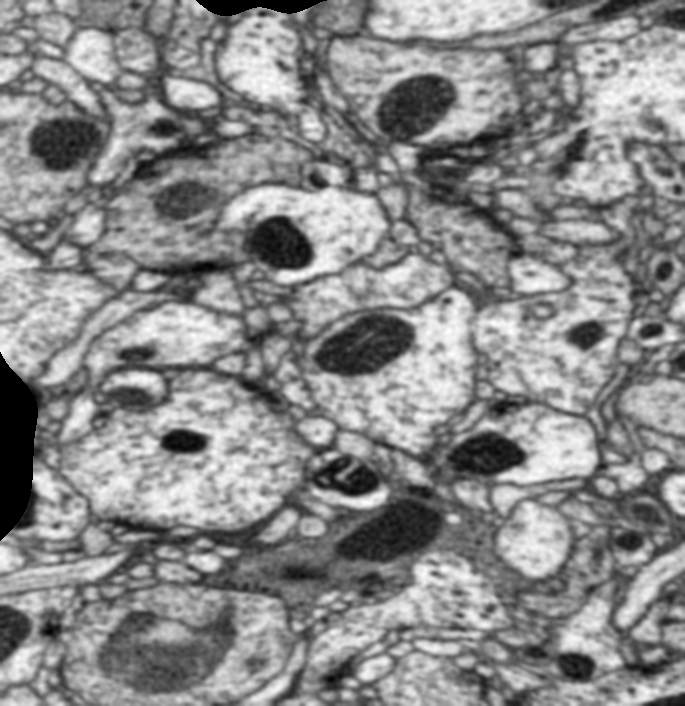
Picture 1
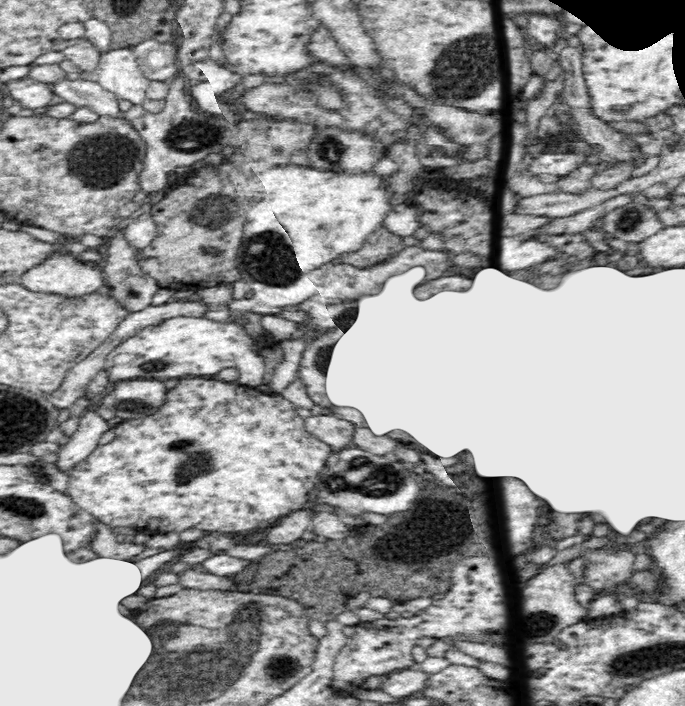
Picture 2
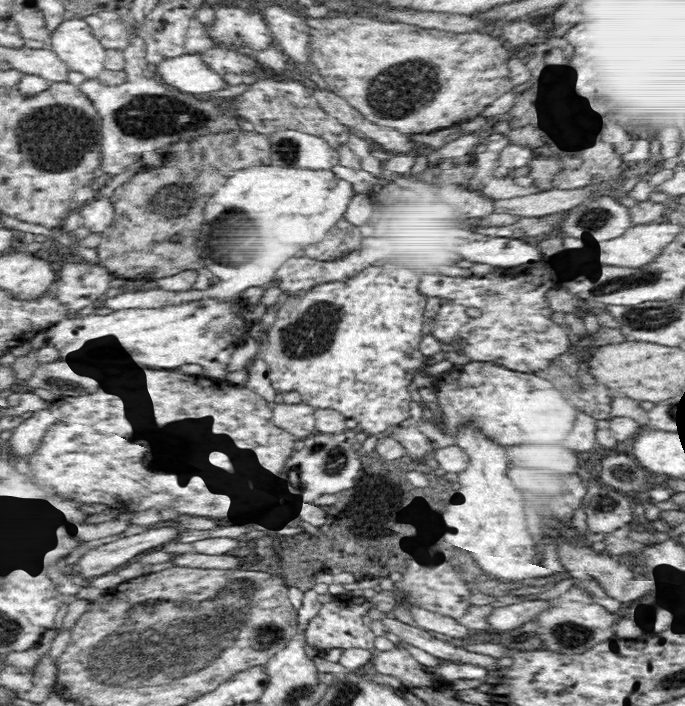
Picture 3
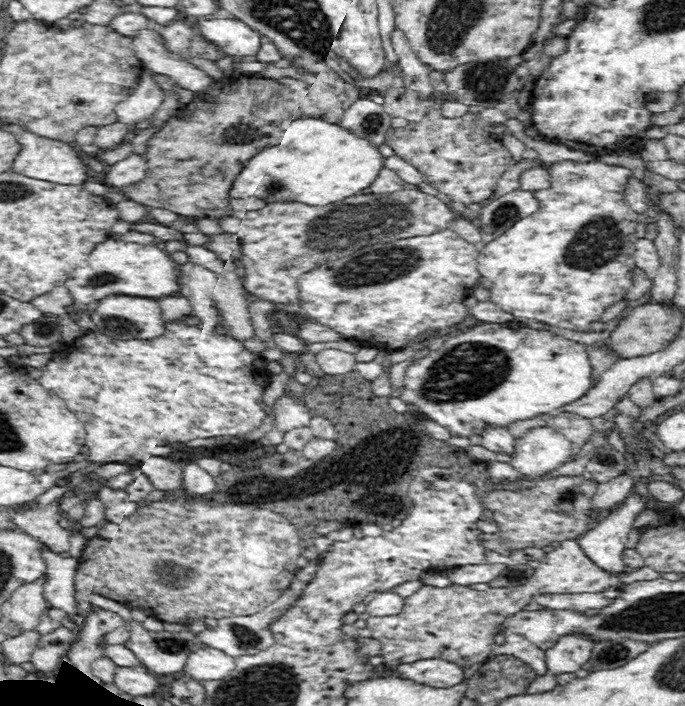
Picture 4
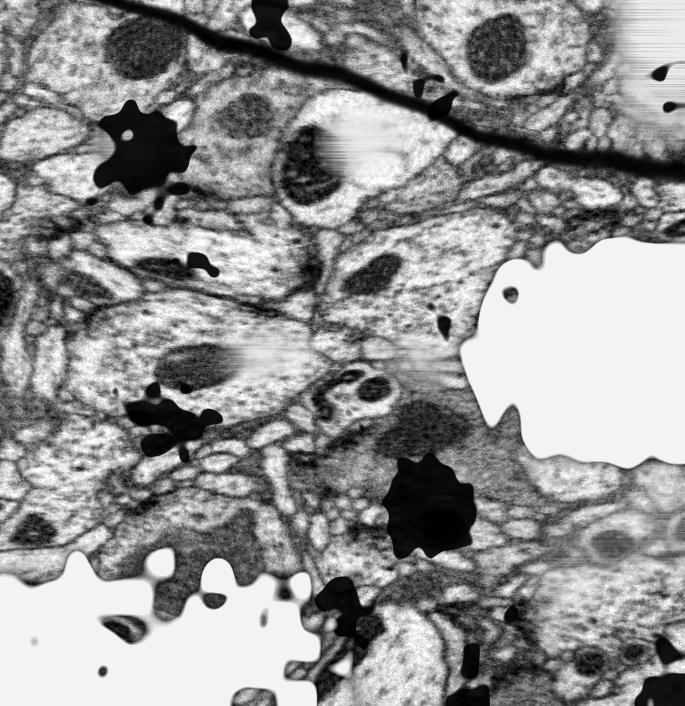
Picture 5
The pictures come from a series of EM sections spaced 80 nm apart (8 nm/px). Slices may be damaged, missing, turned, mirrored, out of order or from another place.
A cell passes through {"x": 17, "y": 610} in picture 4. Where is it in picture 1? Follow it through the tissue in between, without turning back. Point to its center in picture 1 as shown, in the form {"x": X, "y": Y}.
{"x": 19, "y": 701}

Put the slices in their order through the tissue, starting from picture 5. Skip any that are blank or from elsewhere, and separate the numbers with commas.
5, 3, 2, 1, 4

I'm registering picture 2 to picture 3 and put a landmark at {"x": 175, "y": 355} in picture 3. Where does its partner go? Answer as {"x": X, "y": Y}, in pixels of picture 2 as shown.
{"x": 215, "y": 364}

